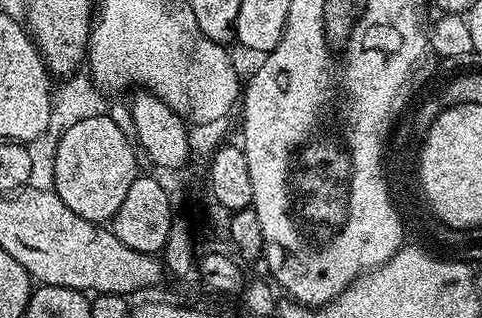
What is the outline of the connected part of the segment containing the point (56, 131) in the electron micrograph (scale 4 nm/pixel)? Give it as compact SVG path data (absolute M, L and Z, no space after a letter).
M76 73L68 78L59 88L53 90L51 96L51 106L48 127L44 136L38 136L27 144L27 149L31 156L32 172L29 175L29 188L36 190L50 190L55 185L55 157L59 149L59 139L61 139L68 129L75 123L80 123L81 119L103 116L108 111L108 116L116 123L117 127L124 134L124 139L132 146L137 146L139 135L137 134L136 123L133 122L132 113L127 104L116 103L111 109L107 109L109 101L107 96L94 86L89 74Z

